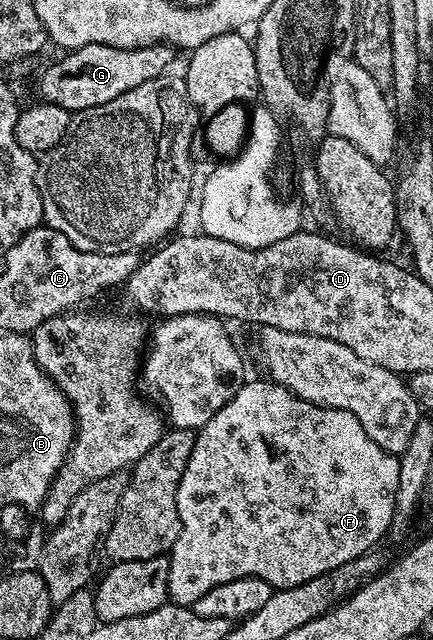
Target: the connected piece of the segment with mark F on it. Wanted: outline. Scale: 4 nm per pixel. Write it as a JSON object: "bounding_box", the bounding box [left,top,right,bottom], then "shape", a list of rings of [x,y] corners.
{"bounding_box":[168,378,399,606],"shape":[[[261,378],[261,380],[249,379],[240,387],[238,394],[234,394],[234,398],[230,398],[230,402],[226,402],[226,406],[222,406],[222,410],[218,410],[218,414],[214,414],[214,418],[210,418],[210,422],[206,422],[206,426],[202,426],[196,432],[196,441],[194,442],[194,450],[190,454],[190,462],[186,462],[186,470],[182,474],[182,482],[178,482],[178,518],[180,519],[180,533],[178,534],[178,542],[174,542],[172,551],[168,556],[168,561],[170,562],[170,582],[168,583],[169,601],[173,604],[191,606],[194,602],[198,602],[198,598],[202,598],[202,594],[207,594],[208,591],[214,590],[214,586],[222,586],[222,582],[234,582],[234,578],[250,578],[251,576],[270,582],[270,586],[274,590],[302,586],[306,582],[310,582],[314,578],[318,578],[322,574],[326,574],[330,570],[334,570],[354,558],[365,556],[367,552],[371,552],[377,547],[376,543],[378,543],[384,535],[389,535],[392,527],[392,519],[394,518],[394,510],[396,509],[396,495],[398,494],[399,465],[399,455],[392,455],[384,450],[378,443],[374,442],[374,438],[370,438],[370,434],[366,434],[366,430],[362,430],[362,422],[358,422],[358,418],[354,418],[354,414],[350,414],[346,410],[327,408],[326,406],[320,406],[309,400],[298,398],[290,390],[286,390],[280,384],[275,384],[273,380],[267,378]]]}

